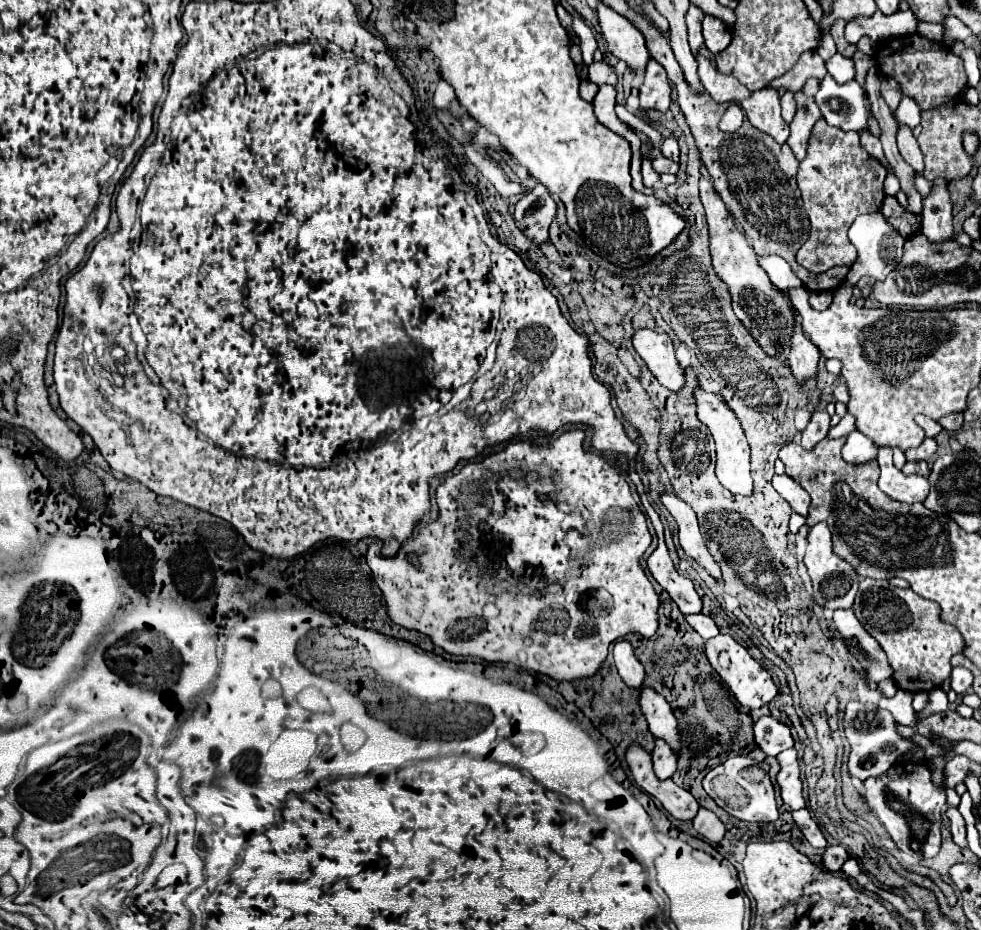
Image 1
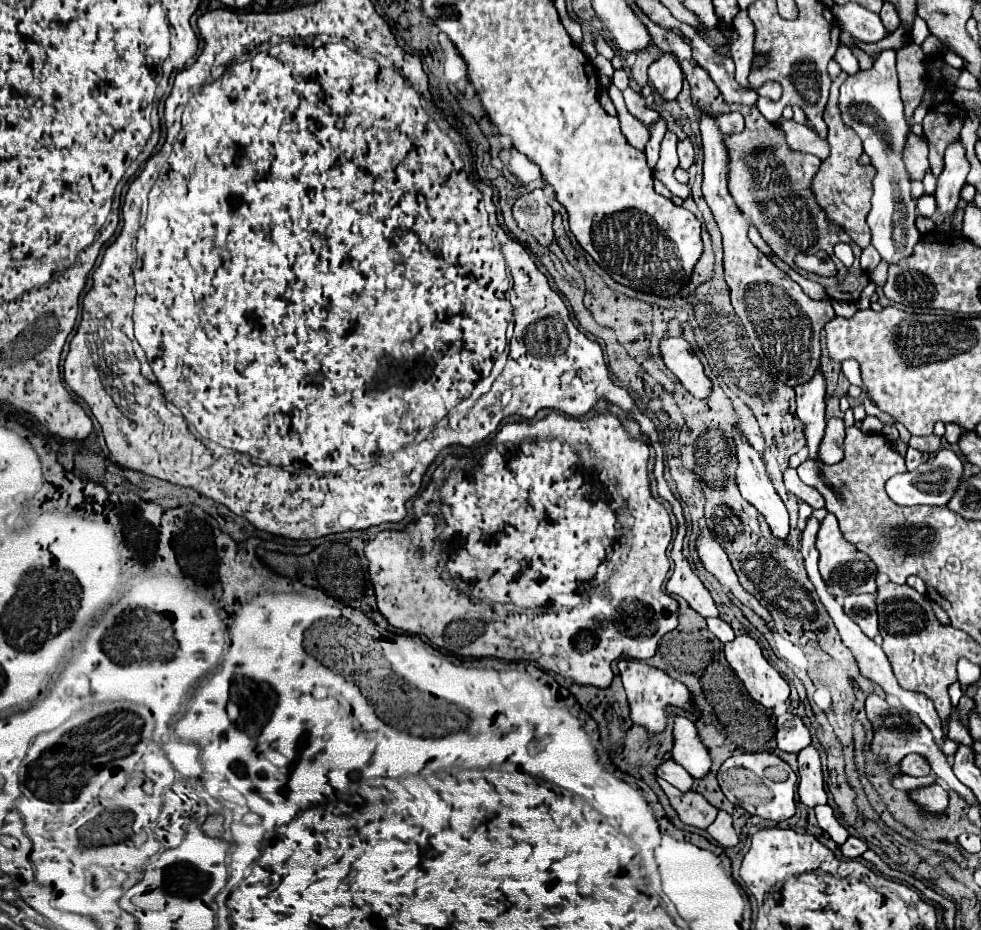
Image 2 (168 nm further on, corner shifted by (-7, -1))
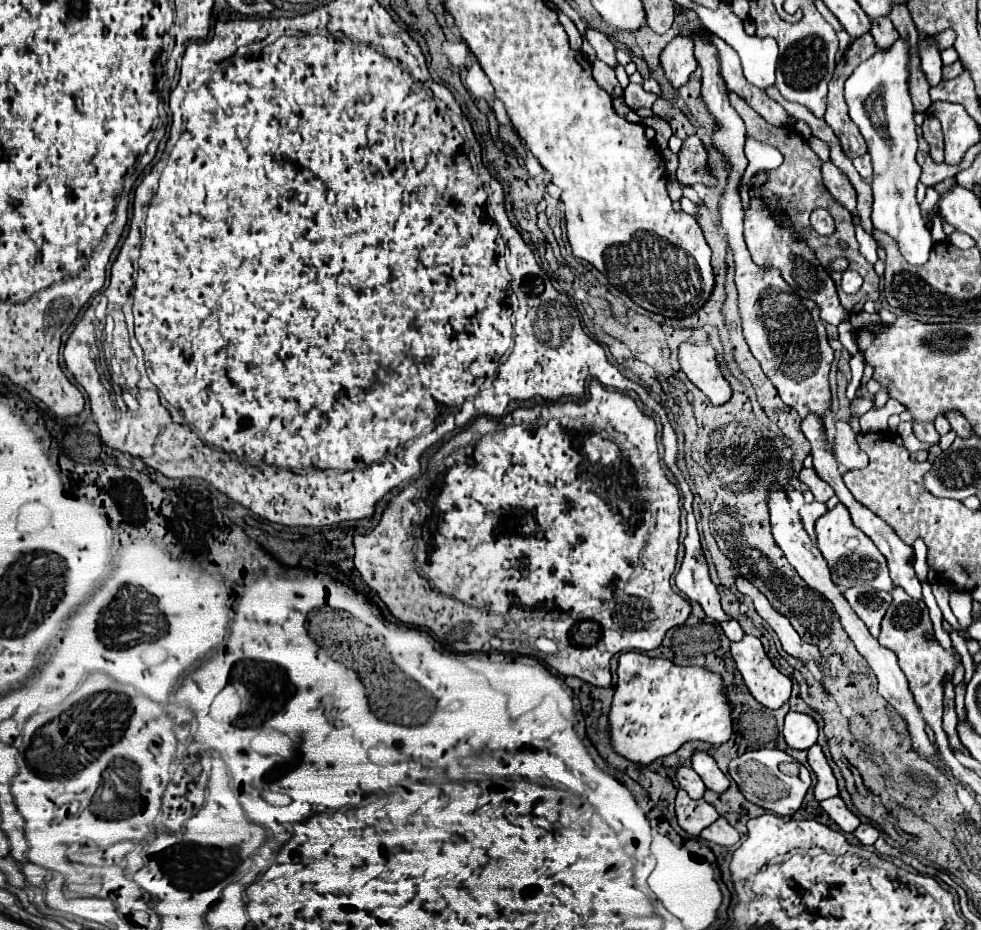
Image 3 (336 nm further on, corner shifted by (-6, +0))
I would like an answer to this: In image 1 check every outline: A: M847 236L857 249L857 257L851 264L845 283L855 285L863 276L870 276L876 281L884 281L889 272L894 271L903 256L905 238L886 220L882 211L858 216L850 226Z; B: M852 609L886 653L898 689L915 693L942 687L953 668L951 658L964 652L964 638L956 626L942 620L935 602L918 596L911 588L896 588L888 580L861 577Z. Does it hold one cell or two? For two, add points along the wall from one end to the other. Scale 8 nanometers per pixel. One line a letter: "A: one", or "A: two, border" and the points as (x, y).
A: one
B: one

